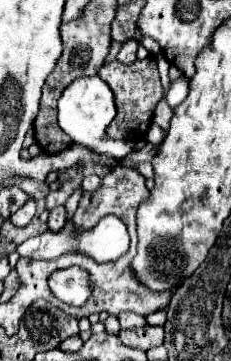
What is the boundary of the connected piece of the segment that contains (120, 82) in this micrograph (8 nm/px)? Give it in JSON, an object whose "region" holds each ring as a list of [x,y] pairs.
{"region":[[[150,56],[146,60],[136,60],[134,64],[108,62],[100,68],[98,76],[112,88],[114,98],[116,98],[116,108],[118,108],[116,118],[106,128],[106,136],[112,138],[112,140],[132,140],[132,142],[142,140],[146,136],[150,122],[152,122],[154,108],[164,96],[156,60]]]}

